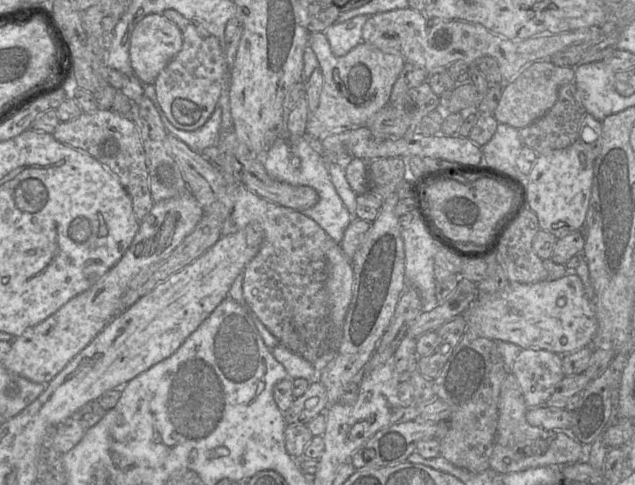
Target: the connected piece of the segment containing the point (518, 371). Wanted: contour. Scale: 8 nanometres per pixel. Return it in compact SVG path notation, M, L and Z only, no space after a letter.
M522 349L514 361L511 372L522 389L528 409L545 405L556 385L565 377L562 356L543 349Z

